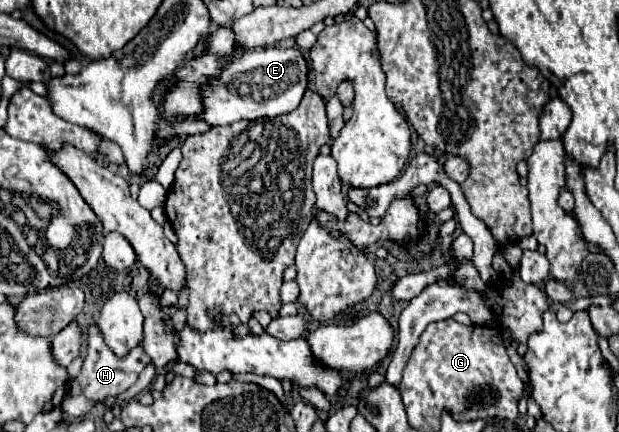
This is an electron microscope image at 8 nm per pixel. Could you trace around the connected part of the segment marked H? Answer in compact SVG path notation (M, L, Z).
M91 324L87 330L87 356L83 360L83 368L77 376L77 382L81 384L83 396L91 402L101 402L107 396L117 396L121 392L125 392L129 386L133 386L139 378L139 374L143 372L143 368L151 362L151 358L145 354L143 346L135 346L129 350L127 356L117 356L103 340L103 334L99 330L99 326Z

